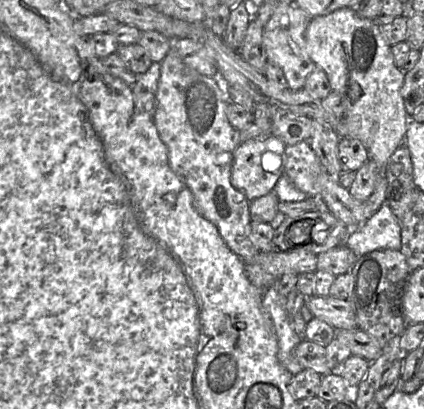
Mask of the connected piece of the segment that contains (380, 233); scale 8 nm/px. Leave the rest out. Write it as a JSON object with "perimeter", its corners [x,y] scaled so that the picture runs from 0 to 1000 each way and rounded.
{"perimeter":[[[913,496],[828,570],[814,599],[844,628],[899,609],[946,609],[946,545]]]}

